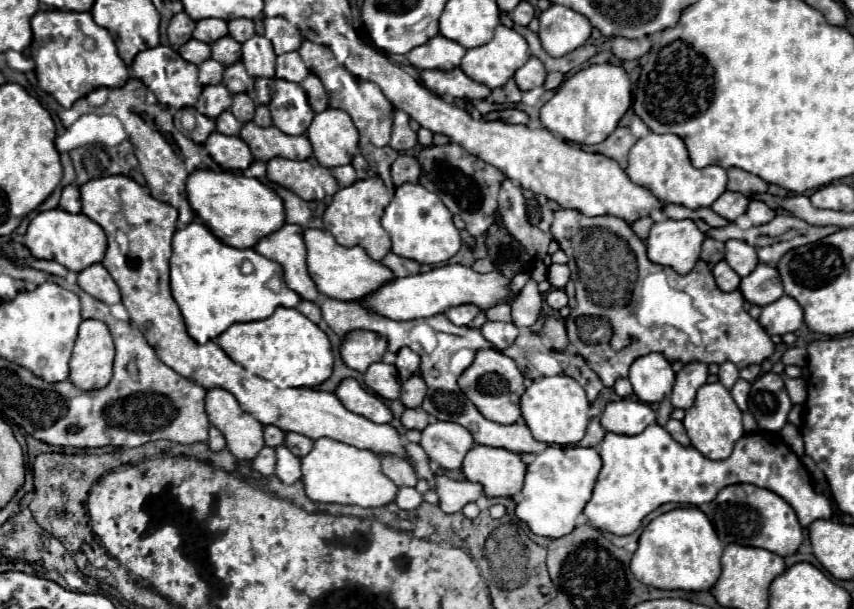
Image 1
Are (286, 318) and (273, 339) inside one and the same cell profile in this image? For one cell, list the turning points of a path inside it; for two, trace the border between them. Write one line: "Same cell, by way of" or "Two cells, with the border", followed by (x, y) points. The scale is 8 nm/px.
Same cell, by way of (266, 337)

